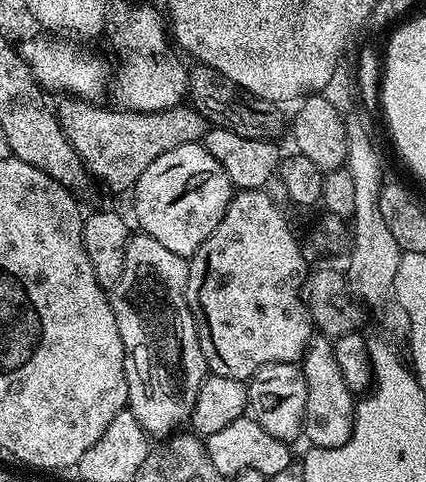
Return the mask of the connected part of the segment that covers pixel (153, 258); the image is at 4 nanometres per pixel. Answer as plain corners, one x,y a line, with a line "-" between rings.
135,233
127,241
121,281
117,281
117,285
109,291
125,353
127,407
151,437
170,436
182,428
179,427
182,423
186,424
190,420
197,393
209,374
195,328
195,315
191,312
191,304
187,302
187,265
188,260
184,256
165,249
161,241
153,241
153,237

